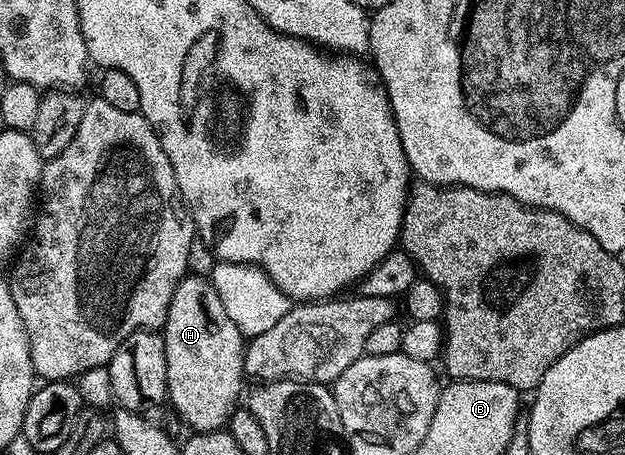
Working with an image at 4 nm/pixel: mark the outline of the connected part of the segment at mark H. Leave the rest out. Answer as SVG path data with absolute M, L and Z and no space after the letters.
M187 275L179 283L179 287L175 287L175 295L169 304L167 311L167 319L163 326L163 336L165 338L165 358L167 359L167 387L169 392L167 394L168 404L173 404L173 409L190 425L190 430L199 433L211 433L220 430L222 426L228 422L229 416L233 414L233 410L238 408L241 397L241 381L245 377L245 347L247 344L246 338L242 337L239 327L235 327L235 323L231 323L231 315L227 315L227 311L223 311L223 303L219 299L219 295L213 289L212 280L201 277L193 277L194 275Z

